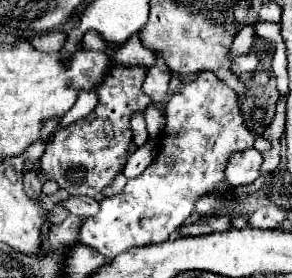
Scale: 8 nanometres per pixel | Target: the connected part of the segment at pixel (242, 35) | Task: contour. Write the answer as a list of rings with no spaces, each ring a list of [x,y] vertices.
[[[253,25],[244,26],[236,35],[232,46],[231,53],[235,56],[246,54],[254,44],[255,28]]]

